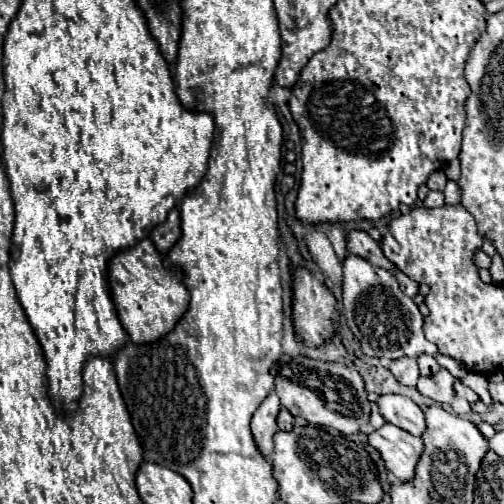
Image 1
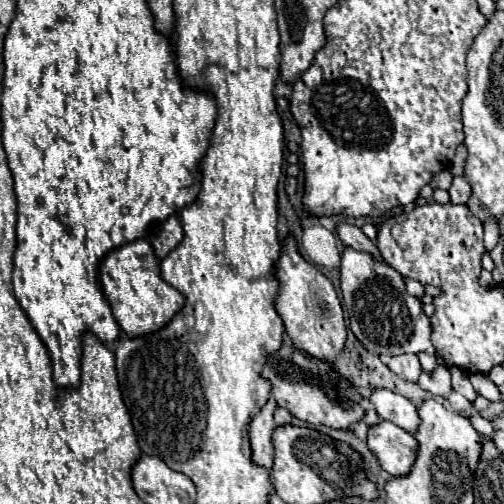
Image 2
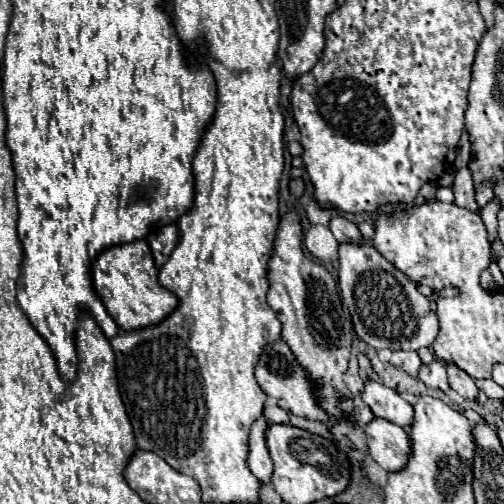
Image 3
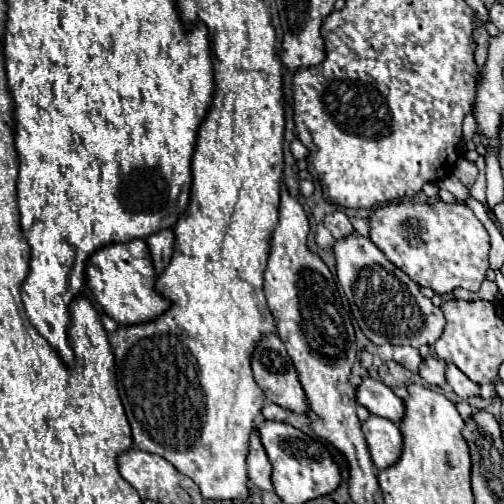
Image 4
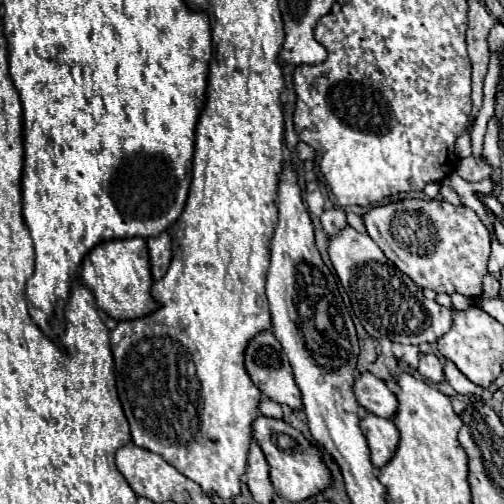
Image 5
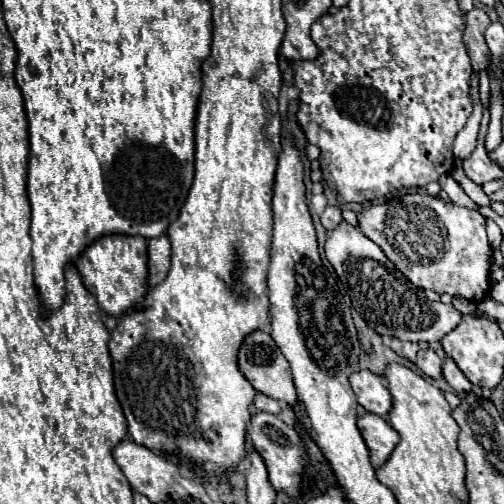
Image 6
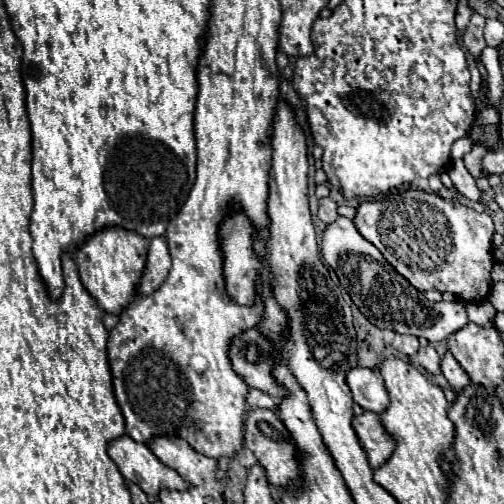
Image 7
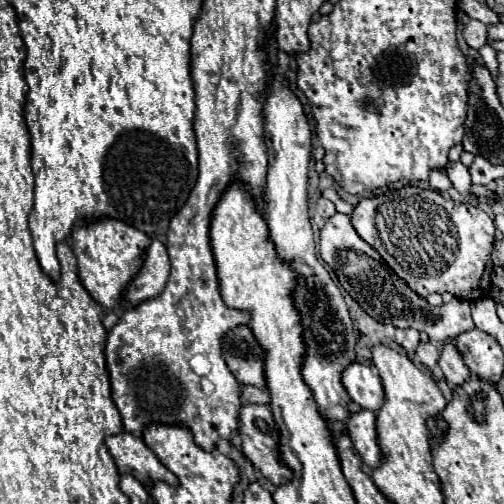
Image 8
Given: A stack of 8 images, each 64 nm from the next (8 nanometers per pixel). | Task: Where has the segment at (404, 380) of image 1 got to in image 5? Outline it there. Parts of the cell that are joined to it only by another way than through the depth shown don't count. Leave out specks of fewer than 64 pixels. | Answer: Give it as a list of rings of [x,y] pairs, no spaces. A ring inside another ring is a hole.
[[[394,344],[394,356],[402,362],[406,362],[410,368],[418,368],[418,356],[420,350],[418,346],[404,346],[404,344]]]

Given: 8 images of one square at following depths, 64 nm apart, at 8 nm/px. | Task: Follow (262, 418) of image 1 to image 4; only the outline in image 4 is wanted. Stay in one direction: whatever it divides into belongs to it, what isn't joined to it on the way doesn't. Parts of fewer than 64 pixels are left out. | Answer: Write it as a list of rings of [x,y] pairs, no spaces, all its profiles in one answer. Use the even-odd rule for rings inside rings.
[[[252,430],[250,434],[250,454],[248,454],[248,474],[250,474],[250,482],[254,488],[260,490],[270,490],[272,482],[270,482],[270,474],[272,474],[272,464],[266,456],[266,450],[260,442],[258,430]]]

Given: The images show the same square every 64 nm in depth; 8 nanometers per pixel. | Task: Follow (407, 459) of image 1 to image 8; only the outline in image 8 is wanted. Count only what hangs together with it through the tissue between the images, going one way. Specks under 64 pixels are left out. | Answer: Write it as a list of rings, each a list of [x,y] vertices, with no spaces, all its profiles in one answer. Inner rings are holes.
[[[360,410],[358,414],[352,414],[348,420],[348,432],[364,464],[368,468],[378,468],[384,460],[384,454],[378,446],[376,414],[372,410]]]

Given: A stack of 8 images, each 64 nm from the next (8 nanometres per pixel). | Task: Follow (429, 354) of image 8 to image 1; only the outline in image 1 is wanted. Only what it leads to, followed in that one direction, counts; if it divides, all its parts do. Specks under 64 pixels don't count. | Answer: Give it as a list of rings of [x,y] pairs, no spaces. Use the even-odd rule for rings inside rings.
[[[440,370],[430,378],[420,378],[416,388],[422,396],[432,398],[438,404],[450,404],[454,398],[454,376],[448,370]]]

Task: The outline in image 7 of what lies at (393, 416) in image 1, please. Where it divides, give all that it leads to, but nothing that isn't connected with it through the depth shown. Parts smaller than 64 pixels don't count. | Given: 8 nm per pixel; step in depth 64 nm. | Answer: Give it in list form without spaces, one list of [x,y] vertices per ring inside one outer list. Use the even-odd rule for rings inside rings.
[[[352,368],[346,376],[346,382],[352,390],[354,402],[360,404],[364,410],[382,414],[388,408],[388,392],[384,388],[384,380],[376,370],[370,368]]]

